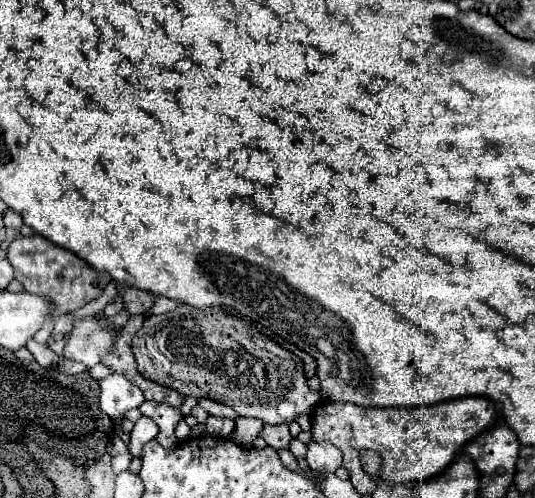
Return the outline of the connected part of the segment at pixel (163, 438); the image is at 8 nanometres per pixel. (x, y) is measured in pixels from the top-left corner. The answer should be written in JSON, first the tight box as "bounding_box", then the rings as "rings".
{"bounding_box":[139,402,181,448],"rings":[[[143,402],[139,406],[141,414],[155,420],[159,428],[155,440],[161,444],[161,446],[167,446],[167,448],[175,447],[177,444],[177,438],[175,438],[175,426],[177,422],[181,420],[181,412],[171,408],[169,404],[161,404],[161,402]]]}

